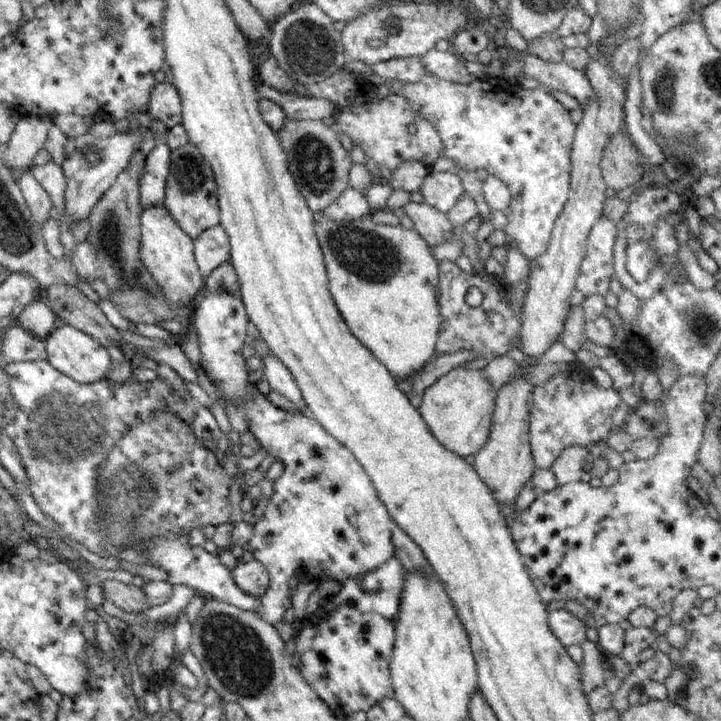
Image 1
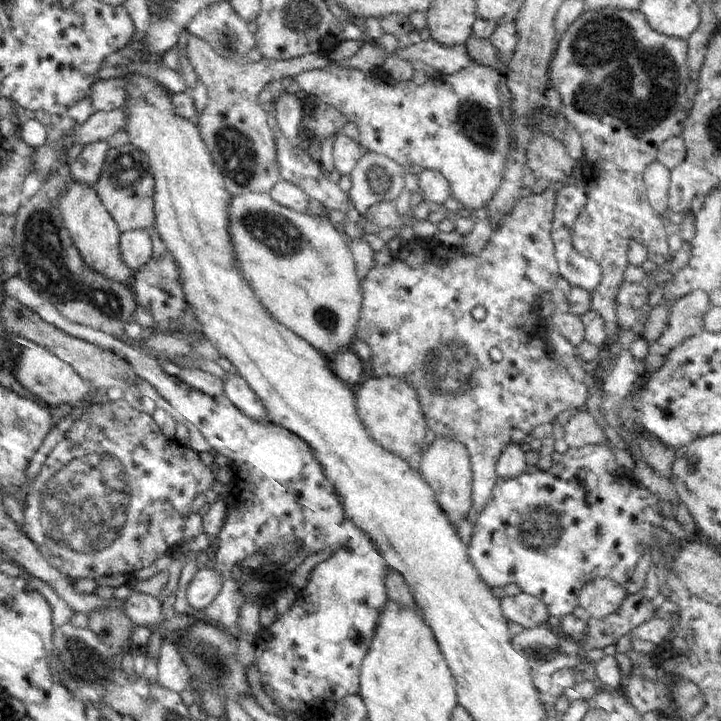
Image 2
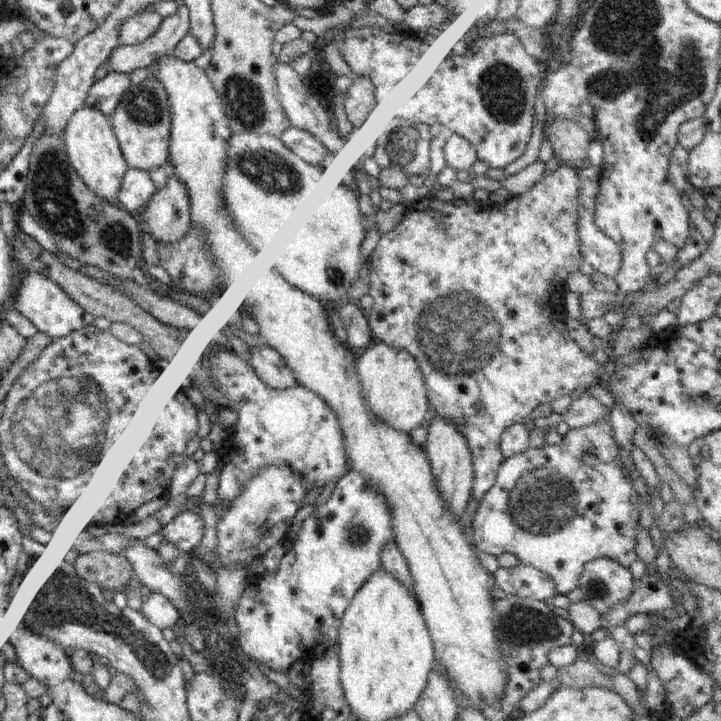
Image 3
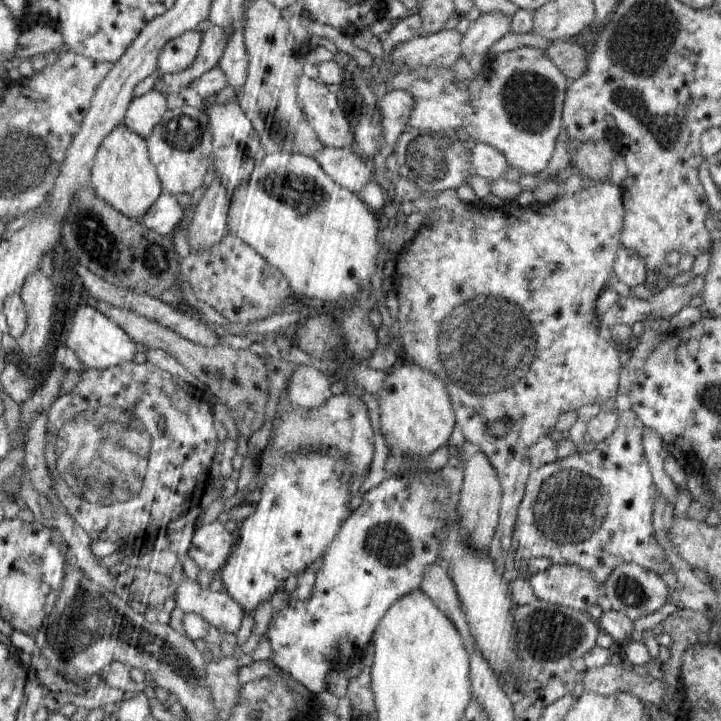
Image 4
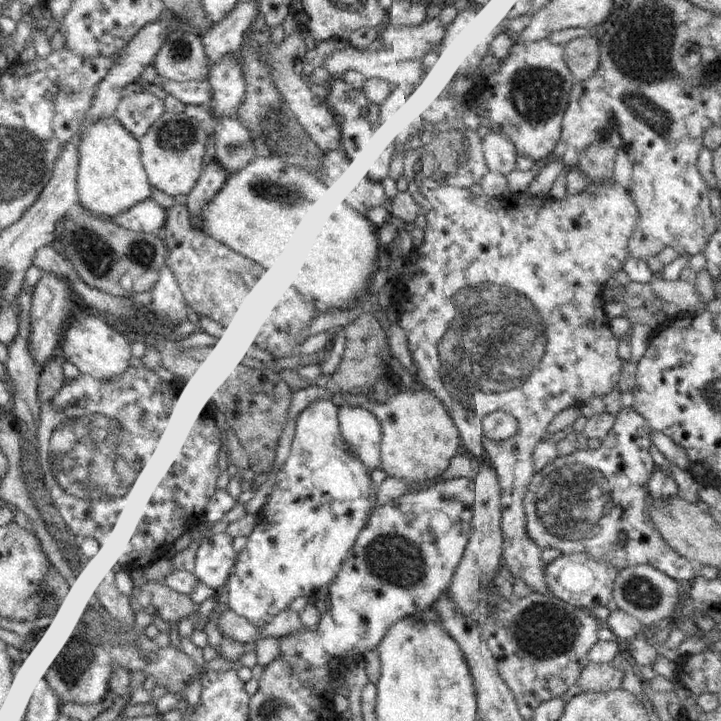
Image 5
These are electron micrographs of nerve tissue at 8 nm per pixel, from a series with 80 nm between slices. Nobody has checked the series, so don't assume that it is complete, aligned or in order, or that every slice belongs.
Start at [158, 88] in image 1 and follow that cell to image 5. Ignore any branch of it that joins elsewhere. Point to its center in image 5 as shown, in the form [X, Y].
[182, 58]

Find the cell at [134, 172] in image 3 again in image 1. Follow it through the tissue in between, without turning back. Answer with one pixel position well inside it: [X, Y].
[211, 249]

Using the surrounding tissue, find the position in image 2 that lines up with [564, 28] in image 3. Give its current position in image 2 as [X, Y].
[536, 57]

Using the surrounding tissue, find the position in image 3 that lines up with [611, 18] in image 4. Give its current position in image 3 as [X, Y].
[589, 10]

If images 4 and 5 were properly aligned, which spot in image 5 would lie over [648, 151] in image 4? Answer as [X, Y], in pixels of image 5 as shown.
[653, 144]

